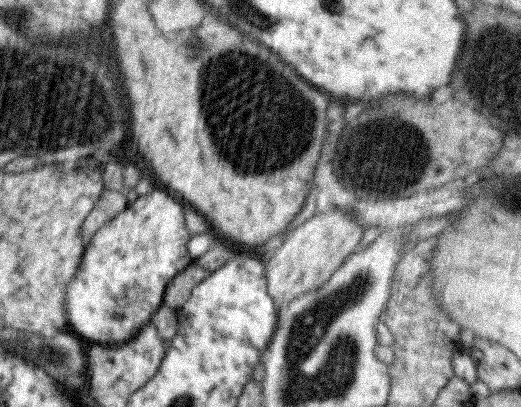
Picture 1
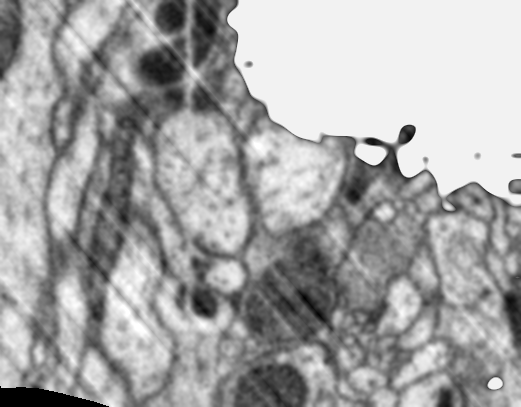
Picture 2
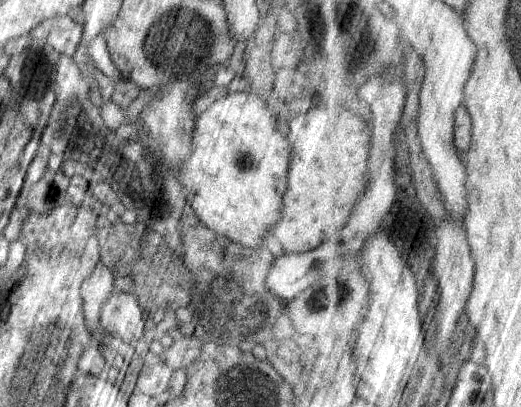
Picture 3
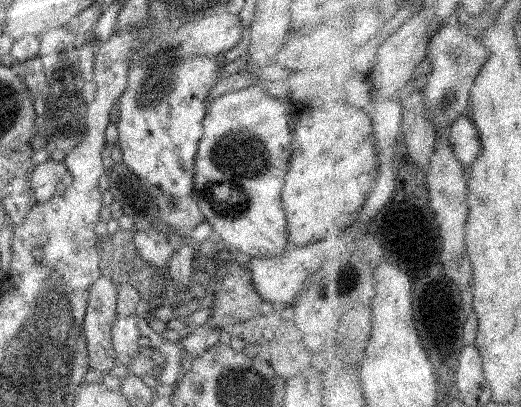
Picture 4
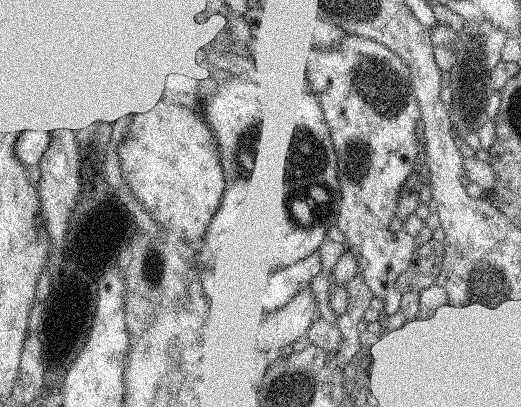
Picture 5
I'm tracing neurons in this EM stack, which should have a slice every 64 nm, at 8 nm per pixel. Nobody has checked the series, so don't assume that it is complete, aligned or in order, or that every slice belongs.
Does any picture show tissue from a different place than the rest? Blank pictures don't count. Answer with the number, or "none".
1

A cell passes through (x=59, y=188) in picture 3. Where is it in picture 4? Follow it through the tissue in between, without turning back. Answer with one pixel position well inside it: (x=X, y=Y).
(x=44, y=177)

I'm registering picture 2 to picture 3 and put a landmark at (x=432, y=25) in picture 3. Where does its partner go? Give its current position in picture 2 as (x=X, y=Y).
(x=88, y=25)

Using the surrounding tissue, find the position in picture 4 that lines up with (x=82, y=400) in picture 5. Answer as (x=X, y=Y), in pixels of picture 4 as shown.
(x=419, y=402)

